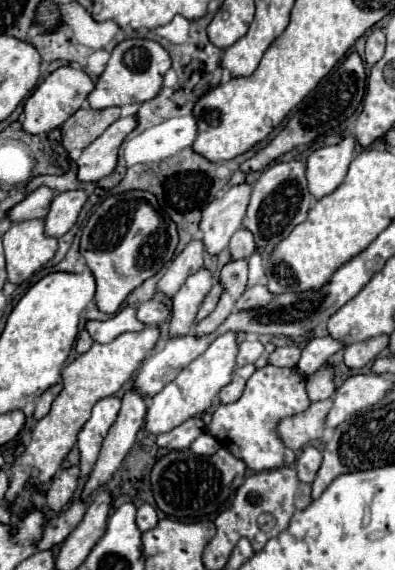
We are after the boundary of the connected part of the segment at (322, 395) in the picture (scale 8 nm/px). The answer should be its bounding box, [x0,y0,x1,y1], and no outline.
[306,364,336,402]

